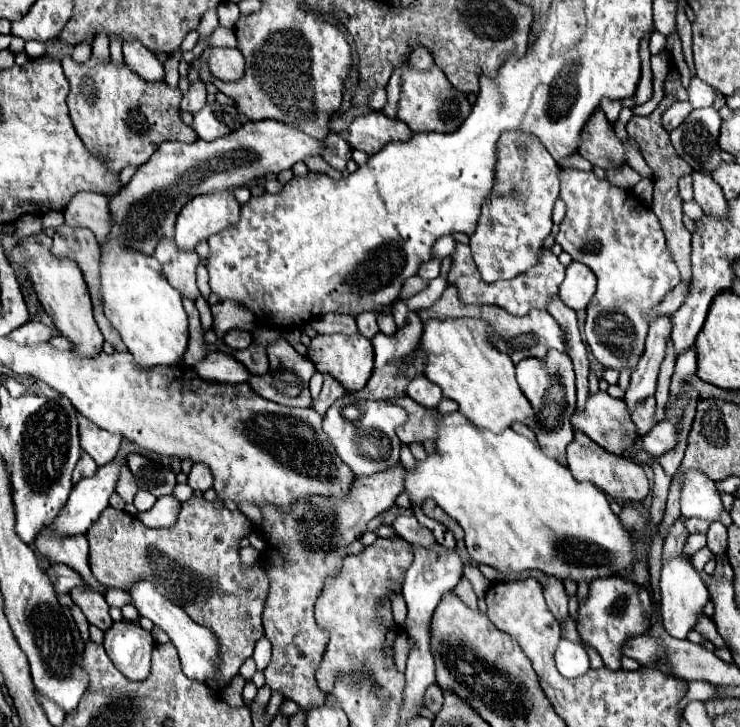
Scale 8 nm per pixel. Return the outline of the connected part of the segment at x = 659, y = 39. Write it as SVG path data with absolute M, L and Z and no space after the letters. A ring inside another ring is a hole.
M653 31L651 39L649 39L649 51L651 51L651 55L661 53L663 49L665 49L665 35L661 35L661 33Z

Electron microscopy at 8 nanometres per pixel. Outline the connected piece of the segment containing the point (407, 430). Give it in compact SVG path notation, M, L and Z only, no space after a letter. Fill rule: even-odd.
M409 397L393 399L399 407L403 407L409 413L409 421L401 427L397 427L397 437L403 443L423 443L423 441L435 441L437 439L437 419L439 415L433 409L421 407Z

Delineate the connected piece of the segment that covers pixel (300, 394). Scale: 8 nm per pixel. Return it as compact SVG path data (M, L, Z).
M283 337L273 341L271 345L267 345L267 355L269 355L269 361L271 361L269 373L267 375L251 375L249 385L253 387L253 391L257 391L261 397L275 401L279 405L311 407L313 399L309 395L309 379L315 373L313 363L309 363L307 357L299 355Z

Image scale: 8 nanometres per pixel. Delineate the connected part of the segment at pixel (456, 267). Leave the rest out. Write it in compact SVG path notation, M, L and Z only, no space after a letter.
M455 243L455 251L451 255L453 263L451 263L451 271L447 275L447 281L453 283L457 289L459 289L459 299L465 301L467 305L469 303L489 303L489 305L497 305L497 307L503 307L507 313L511 315L525 315L529 313L531 309L545 309L547 307L547 301L557 295L559 291L559 285L563 281L563 275L565 275L565 267L559 263L559 259L549 251L549 249L541 249L539 251L539 261L537 265L533 265L529 271L517 275L515 279L509 279L509 281L497 281L497 283L485 283L477 271L477 265L471 257L471 249L469 245L463 245L463 243Z

